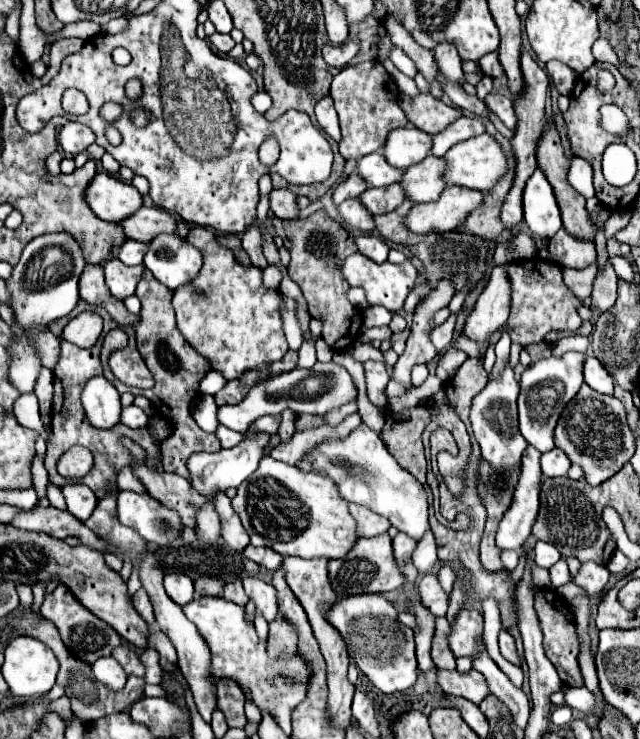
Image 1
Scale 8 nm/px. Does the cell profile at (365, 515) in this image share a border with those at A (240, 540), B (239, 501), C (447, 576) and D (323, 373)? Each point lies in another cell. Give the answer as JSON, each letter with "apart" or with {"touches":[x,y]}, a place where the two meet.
{"A":"apart","B":{"touches":[353,519]},"C":"apart","D":"apart"}

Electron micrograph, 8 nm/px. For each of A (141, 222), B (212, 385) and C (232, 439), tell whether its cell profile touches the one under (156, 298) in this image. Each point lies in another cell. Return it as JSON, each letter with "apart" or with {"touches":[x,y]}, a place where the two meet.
{"A":"apart","B":{"touches":[201,380]},"C":{"touches":[219,439]}}

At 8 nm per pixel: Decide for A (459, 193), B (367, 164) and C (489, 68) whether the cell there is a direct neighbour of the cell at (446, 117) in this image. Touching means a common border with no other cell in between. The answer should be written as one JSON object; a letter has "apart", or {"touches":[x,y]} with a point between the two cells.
{"A":"apart","B":"apart","C":"apart"}

